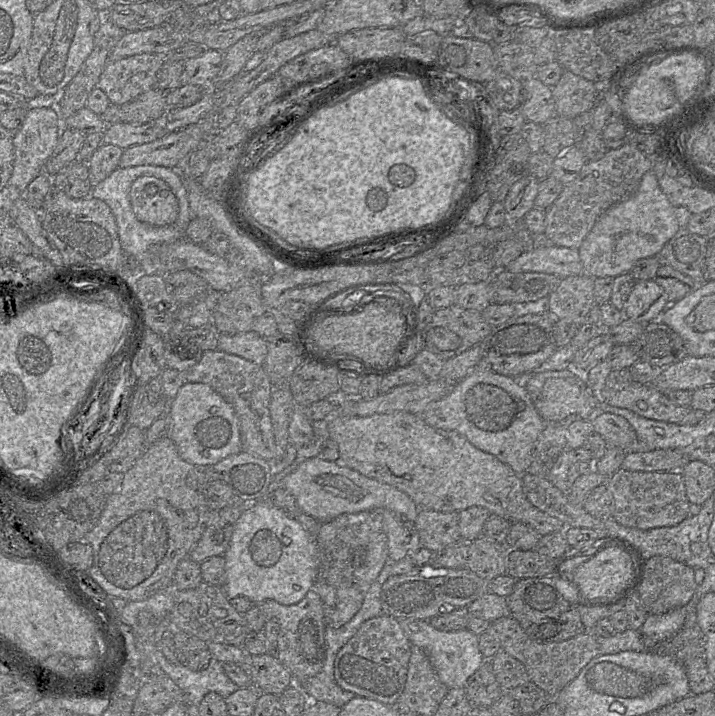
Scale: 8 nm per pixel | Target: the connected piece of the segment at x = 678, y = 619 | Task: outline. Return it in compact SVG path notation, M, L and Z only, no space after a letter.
M685 607L664 614L648 614L640 632L653 640L671 639L682 628L684 621Z

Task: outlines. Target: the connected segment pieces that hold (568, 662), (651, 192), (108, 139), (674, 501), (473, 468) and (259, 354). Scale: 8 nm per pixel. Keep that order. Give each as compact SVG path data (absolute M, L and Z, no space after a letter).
M511 616L492 621L487 630L494 632L500 642L501 650L520 661L530 681L550 698L554 698L593 658L599 655L597 636L592 631L585 631L564 641L541 643L531 639Z
M652 170L642 177L637 189L604 211L578 248L584 274L592 278L615 278L629 273L635 263L654 257L680 229L675 207L662 192Z
M155 121L142 124L127 122L111 123L103 133L102 143L116 145L122 149L137 144L155 141L169 134Z
M619 469L606 482L614 499L612 518L619 524L648 530L676 526L689 516L690 502L681 471L634 472Z
M403 411L363 417L333 415L328 419L328 433L329 439L338 446L340 463L406 493L419 509L460 512L469 507L483 507L490 514L498 515L511 523L524 523L541 536L564 532L566 529L559 519L544 513L529 502L523 491L521 475L495 456L476 448L463 435L452 430L433 428L421 415Z
M252 330L235 335L218 334L217 349L258 365L263 364L267 355L265 339Z

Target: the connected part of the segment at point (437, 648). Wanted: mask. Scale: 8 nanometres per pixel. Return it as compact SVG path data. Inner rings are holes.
M407 619L402 629L412 645L421 648L428 656L439 679L449 689L464 688L469 677L486 661L479 650L478 636L468 629L441 631L427 620Z

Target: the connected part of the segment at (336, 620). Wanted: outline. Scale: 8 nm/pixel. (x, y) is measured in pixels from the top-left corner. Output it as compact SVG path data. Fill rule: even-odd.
M380 511L342 514L322 523L314 537L318 547L318 569L313 589L322 600L326 625L340 628L359 611L372 583L390 562L383 519Z

